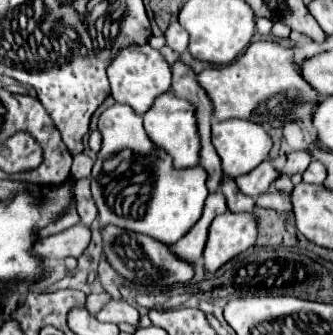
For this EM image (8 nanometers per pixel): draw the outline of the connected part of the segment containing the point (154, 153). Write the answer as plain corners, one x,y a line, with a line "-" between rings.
114,103
102,111
98,131
102,135
102,149
98,151
90,179
100,225
112,223
122,229
154,237
164,245
172,245
184,237
202,215
204,201
208,197
206,171
198,165
174,169
170,155
162,153
162,149
146,137
142,117
128,105

